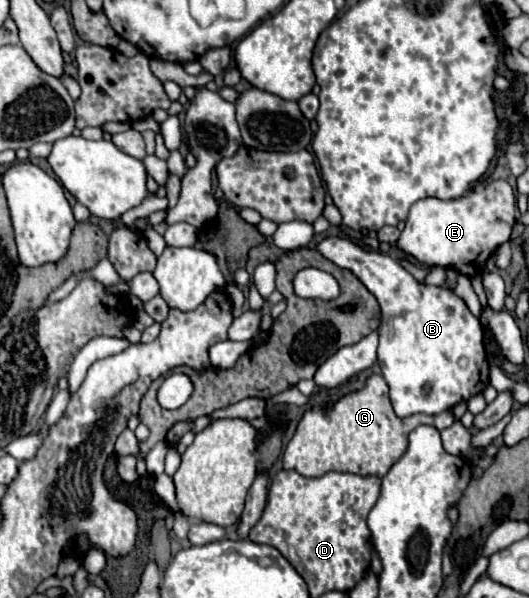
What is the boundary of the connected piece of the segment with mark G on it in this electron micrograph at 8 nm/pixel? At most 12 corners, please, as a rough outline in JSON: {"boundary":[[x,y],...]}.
{"boundary":[[383,376],[301,416],[283,468],[383,478],[421,424]]}

